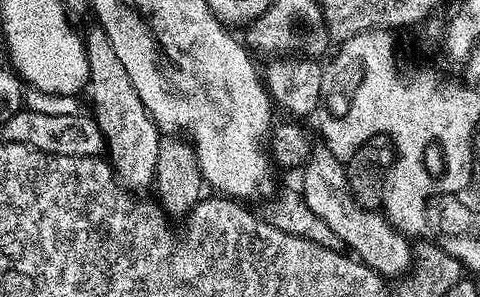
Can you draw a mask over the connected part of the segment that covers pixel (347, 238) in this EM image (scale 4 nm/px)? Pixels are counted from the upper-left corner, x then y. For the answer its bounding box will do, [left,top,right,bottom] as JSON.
[299,148,415,279]

